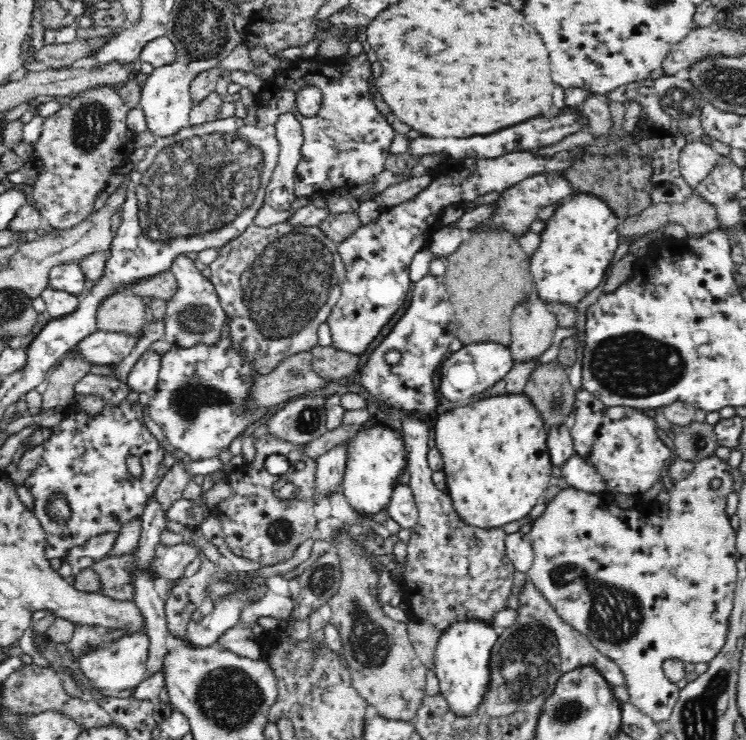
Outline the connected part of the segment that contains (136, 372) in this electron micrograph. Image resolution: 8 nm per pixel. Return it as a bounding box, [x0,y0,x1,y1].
[127,350,160,394]

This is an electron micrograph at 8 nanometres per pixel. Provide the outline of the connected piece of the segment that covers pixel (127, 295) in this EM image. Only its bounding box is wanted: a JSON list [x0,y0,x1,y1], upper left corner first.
[95,291,146,333]

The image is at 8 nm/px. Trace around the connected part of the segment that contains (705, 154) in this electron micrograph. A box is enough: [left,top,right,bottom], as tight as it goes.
[679,139,721,190]

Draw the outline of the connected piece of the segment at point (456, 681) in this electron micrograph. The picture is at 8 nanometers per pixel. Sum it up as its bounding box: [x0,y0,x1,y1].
[435,620,499,719]

